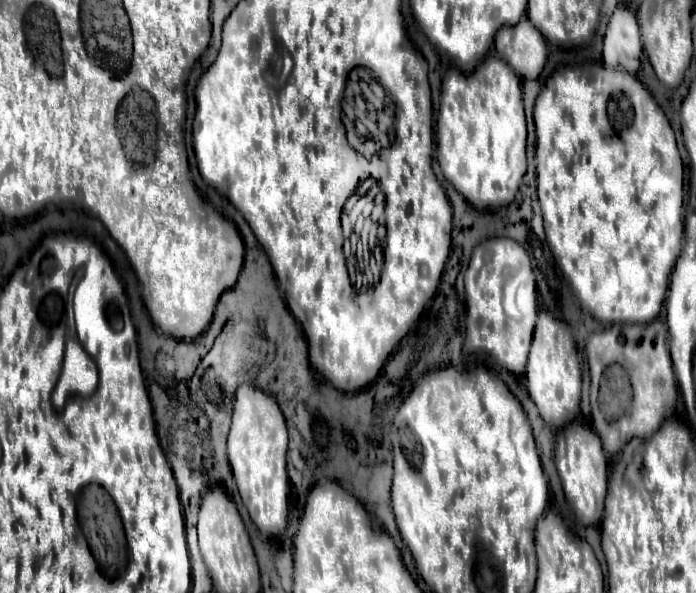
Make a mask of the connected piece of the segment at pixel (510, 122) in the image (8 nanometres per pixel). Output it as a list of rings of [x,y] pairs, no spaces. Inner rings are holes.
[[[486,58],[470,76],[462,76],[452,68],[442,80],[440,116],[436,124],[436,160],[444,178],[476,210],[496,210],[512,204],[526,174],[526,120],[520,88],[522,80],[500,58]]]

